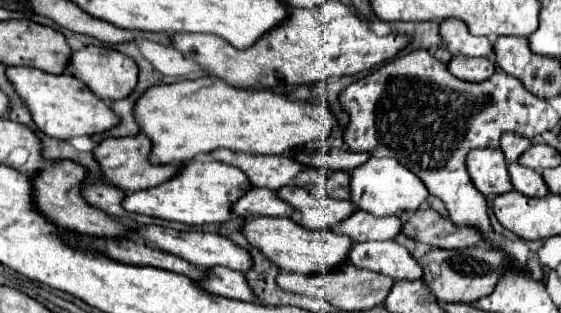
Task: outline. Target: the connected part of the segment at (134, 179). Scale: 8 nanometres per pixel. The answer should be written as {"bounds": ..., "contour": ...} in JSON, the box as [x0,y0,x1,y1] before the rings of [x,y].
{"bounds":[92,133,176,193],"contour":[[[140,133],[134,137],[108,137],[94,147],[92,155],[100,165],[102,179],[128,193],[128,191],[156,187],[160,181],[168,181],[168,177],[176,173],[176,167],[172,165],[152,165],[148,161],[148,151],[150,151],[150,141]]]}

